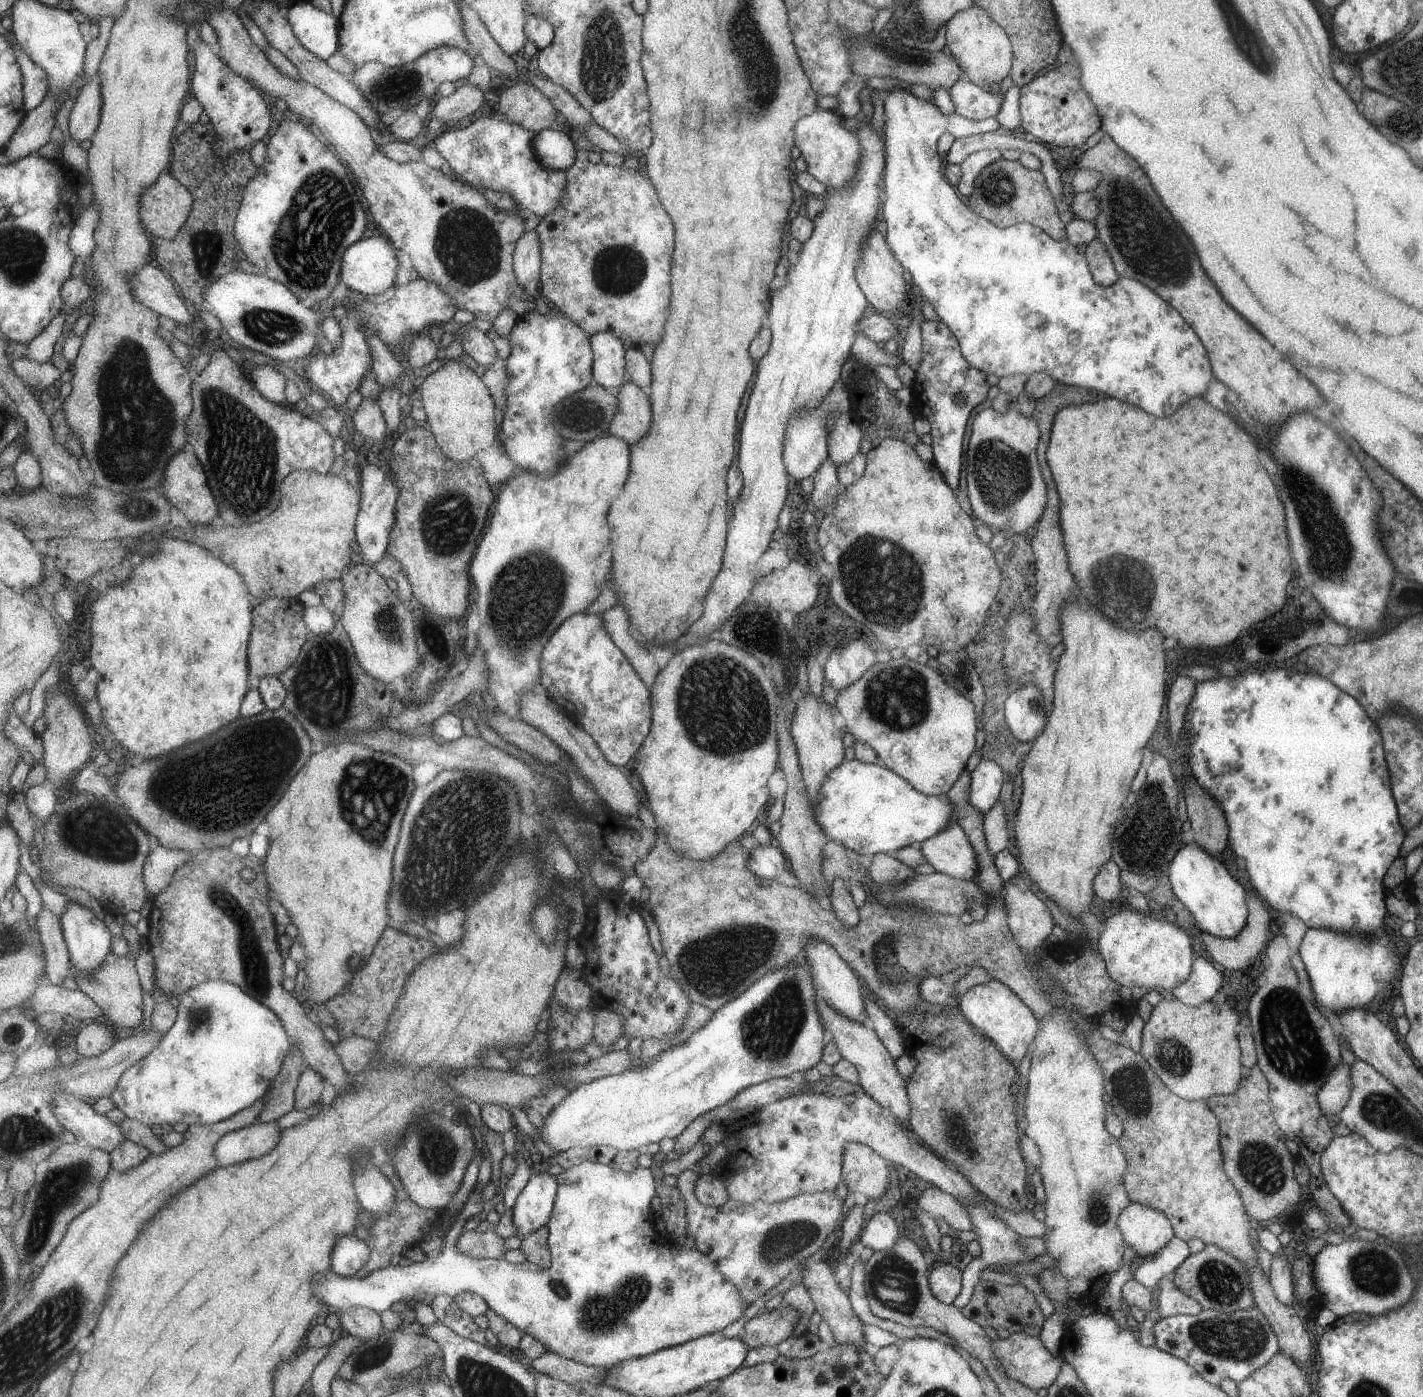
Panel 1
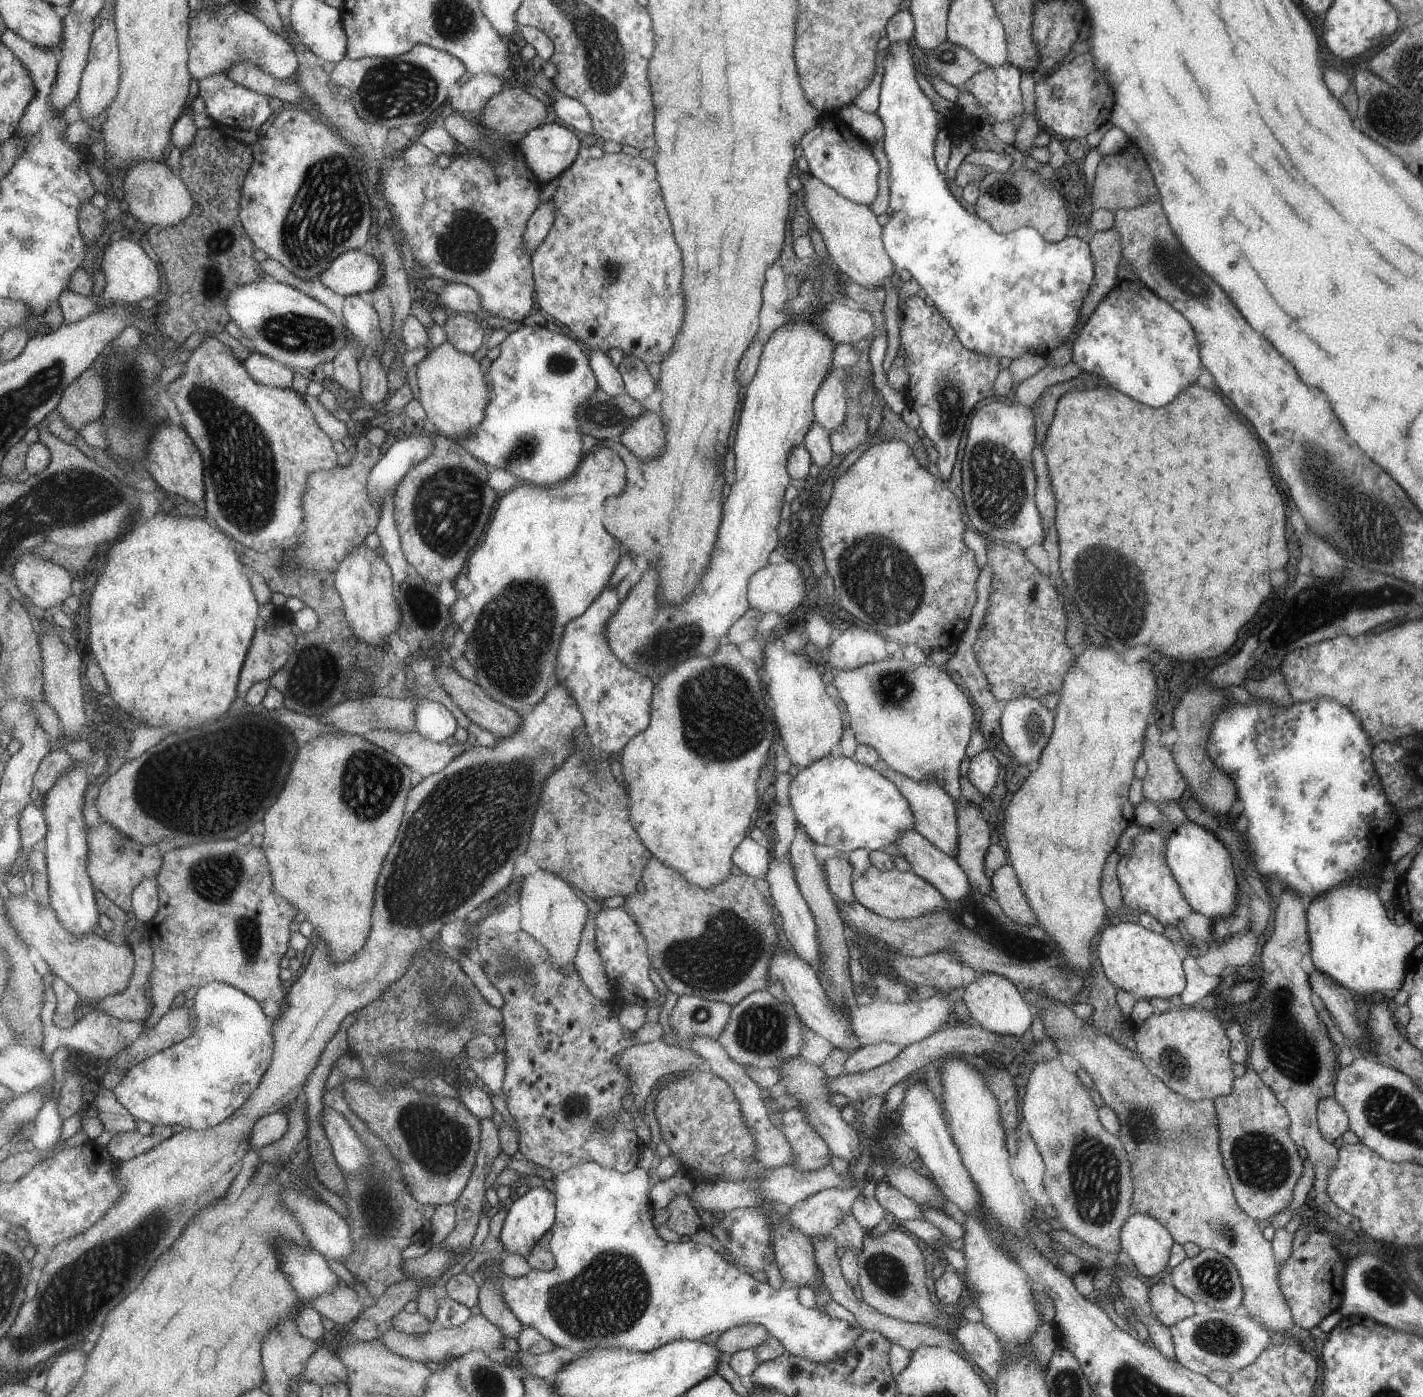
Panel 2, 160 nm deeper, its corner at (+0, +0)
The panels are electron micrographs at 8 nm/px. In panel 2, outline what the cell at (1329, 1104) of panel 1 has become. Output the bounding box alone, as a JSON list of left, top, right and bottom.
[1316,1095,1348,1144]

